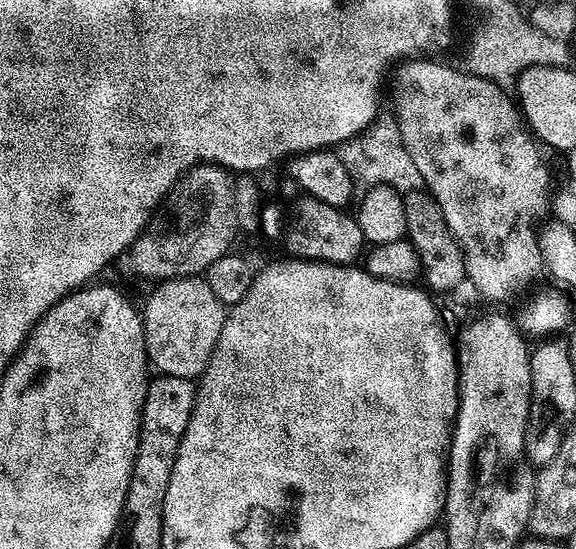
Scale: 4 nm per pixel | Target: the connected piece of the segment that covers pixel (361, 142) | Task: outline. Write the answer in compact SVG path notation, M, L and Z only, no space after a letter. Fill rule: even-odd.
M377 116L361 134L340 143L338 153L349 170L353 183L360 185L361 182L364 188L385 183L401 192L407 192L424 186L422 172L418 172L414 160L410 160L410 152L406 152L406 144L395 117Z

